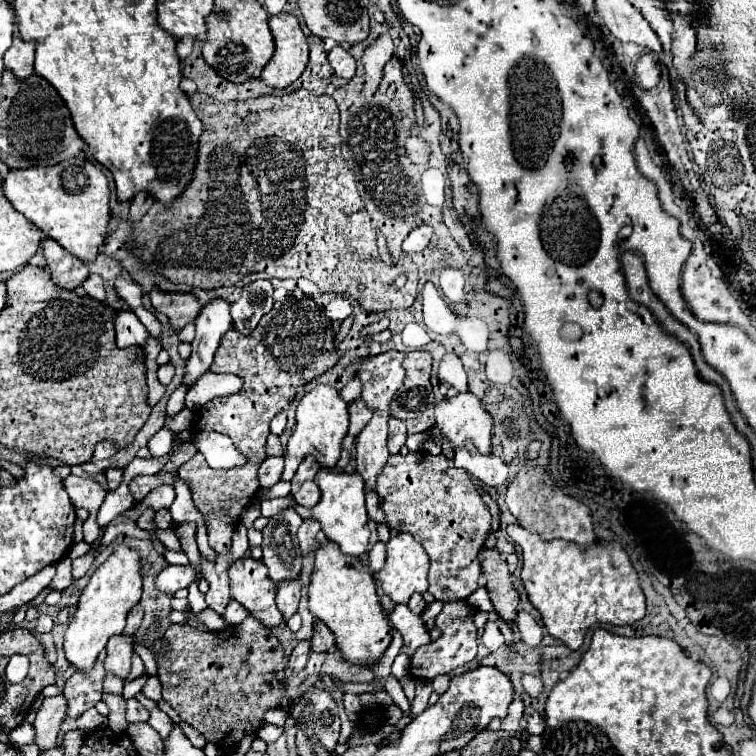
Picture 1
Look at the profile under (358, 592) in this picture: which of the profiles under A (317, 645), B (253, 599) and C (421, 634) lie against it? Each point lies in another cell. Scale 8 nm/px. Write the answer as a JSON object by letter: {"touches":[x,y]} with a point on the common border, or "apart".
{"A":{"touches":[330,630]},"B":"apart","C":{"touches":[389,622]}}

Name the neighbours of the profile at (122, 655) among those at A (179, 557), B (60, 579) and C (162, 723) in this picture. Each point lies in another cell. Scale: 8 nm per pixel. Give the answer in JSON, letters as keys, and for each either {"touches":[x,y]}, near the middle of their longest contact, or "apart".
{"A":"apart","B":"apart","C":"apart"}

